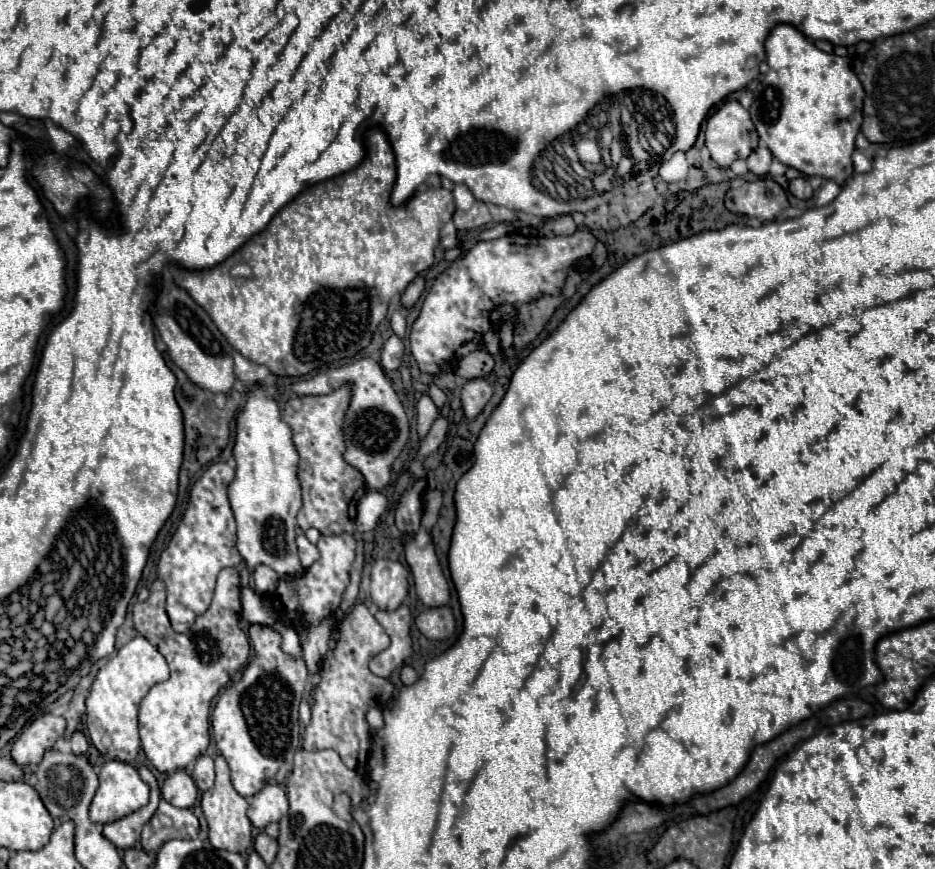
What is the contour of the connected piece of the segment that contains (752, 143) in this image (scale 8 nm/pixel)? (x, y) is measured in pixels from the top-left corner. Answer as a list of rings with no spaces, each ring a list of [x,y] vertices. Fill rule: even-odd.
[[[736,100],[724,102],[706,124],[706,148],[720,168],[730,168],[738,158],[748,158],[756,148],[758,132],[746,108]]]

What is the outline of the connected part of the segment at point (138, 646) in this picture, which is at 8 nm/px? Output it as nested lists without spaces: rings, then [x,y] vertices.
[[[136,636],[124,648],[108,660],[108,664],[98,672],[90,694],[86,698],[86,718],[88,718],[88,736],[102,756],[108,760],[134,762],[140,752],[138,736],[138,706],[148,690],[168,678],[168,664],[164,656],[144,638]]]

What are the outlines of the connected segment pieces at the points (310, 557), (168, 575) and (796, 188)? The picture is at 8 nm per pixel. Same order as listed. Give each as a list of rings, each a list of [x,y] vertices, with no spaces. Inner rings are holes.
[[[300,534],[300,536],[296,538],[296,542],[298,542],[298,552],[300,552],[300,560],[302,560],[302,564],[304,564],[306,568],[312,566],[312,564],[320,558],[320,550],[318,550],[318,546],[312,544],[304,534]]]
[[[214,462],[196,480],[184,518],[178,524],[168,548],[160,556],[158,576],[166,582],[166,612],[176,632],[186,632],[194,618],[208,610],[218,572],[226,566],[238,566],[242,562],[236,550],[236,522],[226,494],[234,476],[236,470],[226,462]]]
[[[794,178],[790,180],[790,194],[800,200],[810,200],[814,196],[814,190],[808,184],[808,178]]]

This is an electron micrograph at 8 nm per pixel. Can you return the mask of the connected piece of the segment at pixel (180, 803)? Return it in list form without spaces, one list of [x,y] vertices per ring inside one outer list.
[[[174,770],[168,774],[162,786],[162,798],[178,808],[192,808],[198,798],[198,788],[186,770]]]

